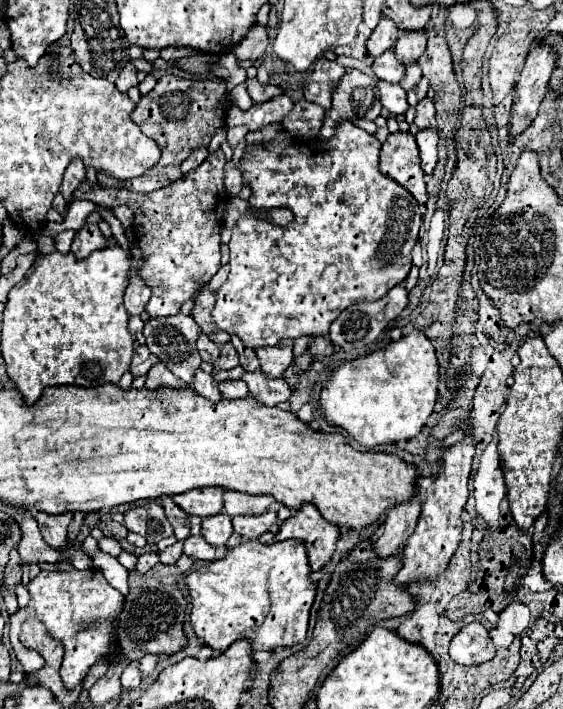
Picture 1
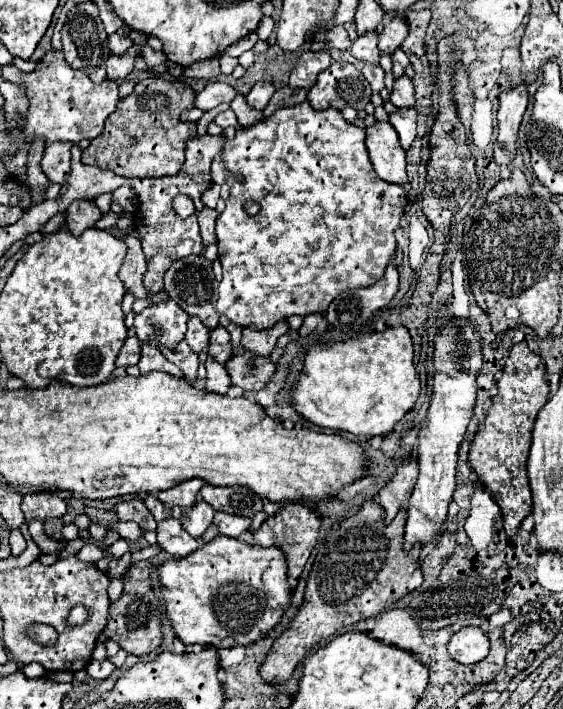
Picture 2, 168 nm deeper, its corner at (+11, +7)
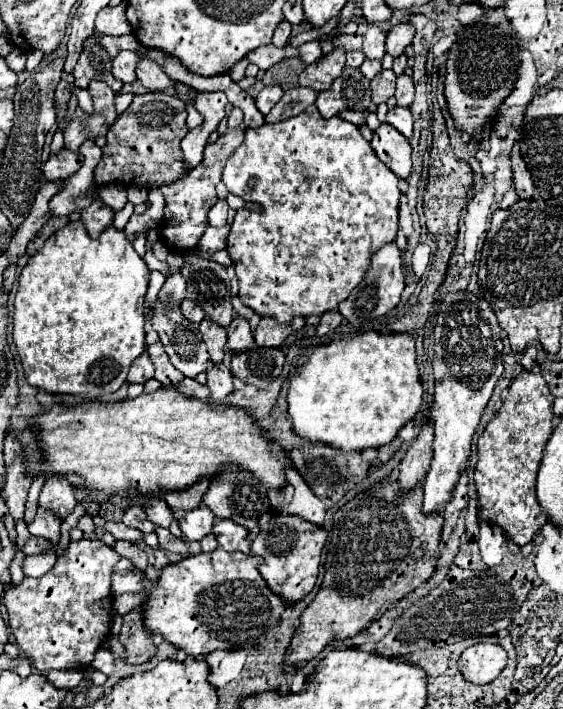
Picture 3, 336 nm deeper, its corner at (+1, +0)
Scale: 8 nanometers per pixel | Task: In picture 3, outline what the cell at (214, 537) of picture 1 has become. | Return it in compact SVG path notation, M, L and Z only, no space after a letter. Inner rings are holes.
M201 505L193 511L187 511L185 515L179 517L179 527L183 531L183 537L187 537L189 541L201 541L205 535L211 533L213 527L213 513L209 507Z

